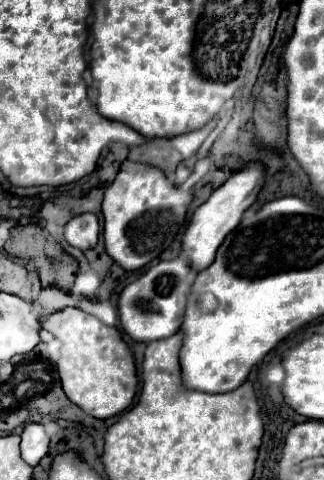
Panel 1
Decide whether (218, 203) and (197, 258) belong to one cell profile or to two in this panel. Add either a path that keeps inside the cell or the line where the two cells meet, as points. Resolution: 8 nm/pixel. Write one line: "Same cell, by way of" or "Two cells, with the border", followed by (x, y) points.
Same cell, by way of (204, 230)

